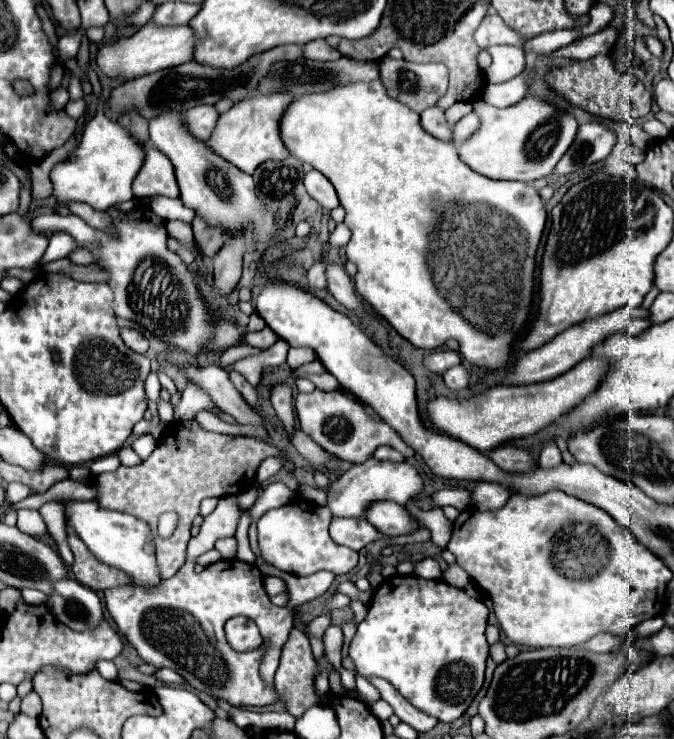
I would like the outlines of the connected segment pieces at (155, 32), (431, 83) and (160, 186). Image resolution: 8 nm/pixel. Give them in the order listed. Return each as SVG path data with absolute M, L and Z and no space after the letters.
M147 22L139 32L129 38L119 38L113 44L103 44L97 52L95 64L107 78L139 78L143 74L151 74L155 70L163 70L167 66L179 66L179 62L191 60L193 54L193 32L189 26L173 26L161 28Z
M389 56L381 58L379 62L379 74L381 82L387 88L387 94L405 106L409 106L413 112L423 112L429 106L435 106L435 102L445 94L447 90L447 68L443 64L415 64L407 60L393 60Z
M153 146L147 148L145 162L133 180L133 194L135 194L135 198L159 196L159 194L167 196L167 198L179 196L171 160Z

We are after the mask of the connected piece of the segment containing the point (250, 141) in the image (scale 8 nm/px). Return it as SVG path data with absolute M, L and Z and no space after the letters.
M267 94L237 102L225 114L219 116L215 130L205 142L207 148L247 174L253 174L255 166L263 164L265 160L287 158L289 152L279 138L279 118L291 100L293 100L291 94Z

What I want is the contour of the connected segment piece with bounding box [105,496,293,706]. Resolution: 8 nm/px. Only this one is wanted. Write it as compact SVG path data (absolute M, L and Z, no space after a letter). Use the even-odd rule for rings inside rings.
M237 496L219 498L213 514L201 524L199 536L189 540L185 563L173 578L165 580L159 590L139 590L133 586L109 588L105 590L105 604L119 632L137 648L147 664L155 668L171 668L195 690L205 692L215 700L225 700L231 706L267 706L281 700L271 684L279 666L281 648L293 630L293 612L271 604L263 590L263 576L253 564L229 560L215 562L201 574L194 571L197 558L211 550L217 538L235 534L241 514L243 510L239 508ZM239 615L257 622L261 636L269 642L267 656L263 656L267 642L253 652L237 652L227 644L224 624L231 616Z

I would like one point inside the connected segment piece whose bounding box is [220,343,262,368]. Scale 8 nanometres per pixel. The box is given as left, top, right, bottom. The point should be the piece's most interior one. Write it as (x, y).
(235, 353)

